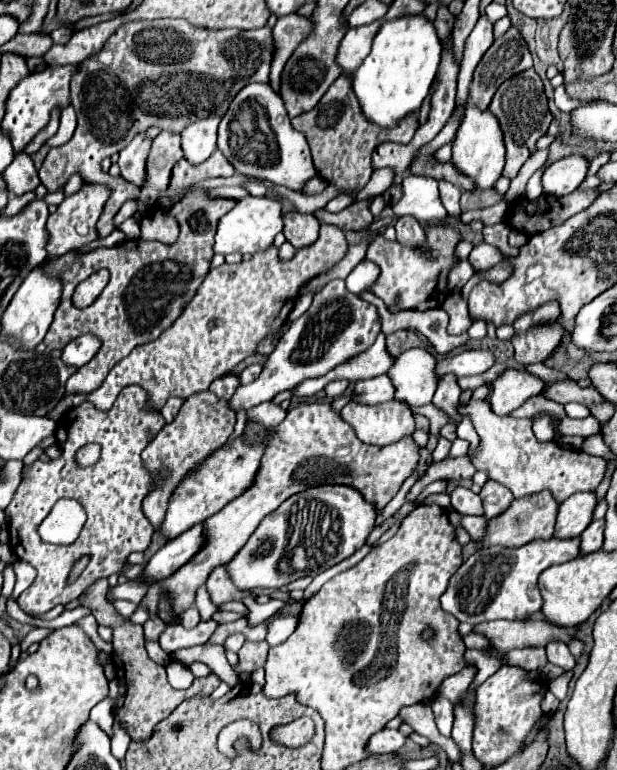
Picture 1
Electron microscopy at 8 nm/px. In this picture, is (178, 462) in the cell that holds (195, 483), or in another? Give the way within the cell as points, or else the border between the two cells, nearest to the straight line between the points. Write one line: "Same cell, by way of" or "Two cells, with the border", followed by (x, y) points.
Two cells, with the border (159, 531), (165, 520), (170, 498), (174, 490), (179, 486), (179, 483), (184, 478), (187, 478), (187, 475), (197, 471), (216, 450), (225, 446)

